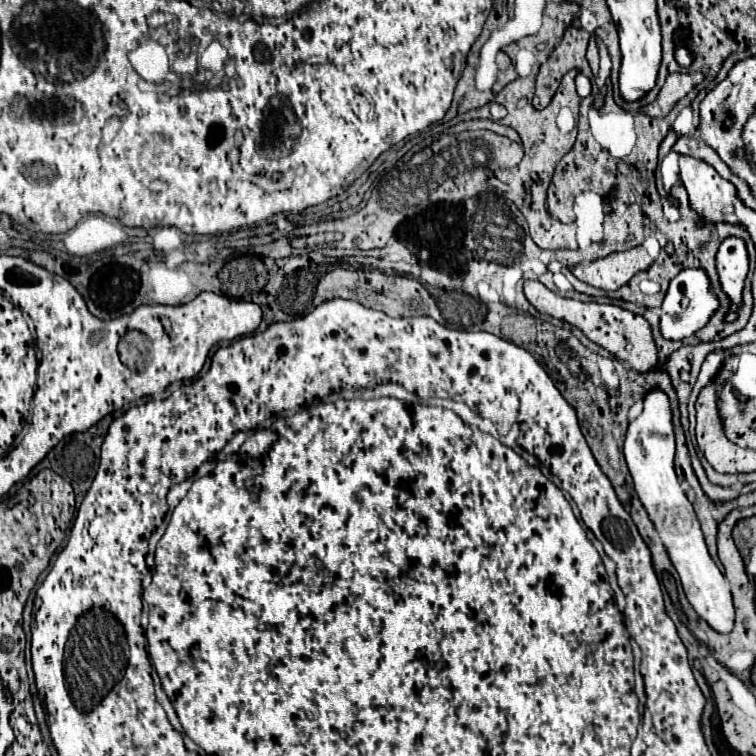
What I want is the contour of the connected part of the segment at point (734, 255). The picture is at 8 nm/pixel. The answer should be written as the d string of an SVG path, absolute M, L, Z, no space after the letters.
M726 238L716 254L716 270L720 286L730 300L730 310L724 322L734 322L742 306L742 288L748 274L748 252L740 238Z

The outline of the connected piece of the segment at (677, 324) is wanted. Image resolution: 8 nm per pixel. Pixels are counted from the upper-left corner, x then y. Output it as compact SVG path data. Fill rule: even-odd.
M686 268L676 278L670 280L666 298L662 302L662 314L660 314L660 332L666 340L682 340L706 326L712 312L718 308L716 296L710 292L710 280L706 278L704 270Z

